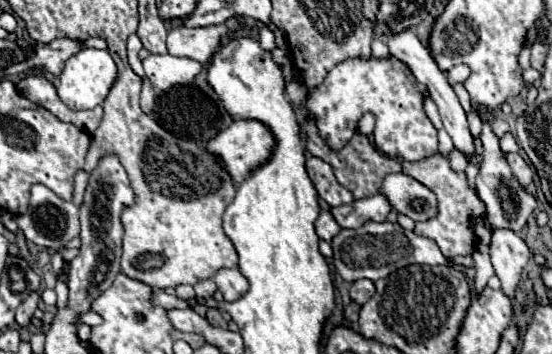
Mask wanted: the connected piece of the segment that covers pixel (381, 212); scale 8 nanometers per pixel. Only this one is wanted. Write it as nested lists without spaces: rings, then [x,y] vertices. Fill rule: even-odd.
[[[377,193],[375,197],[359,199],[349,205],[339,205],[329,211],[335,217],[335,221],[339,223],[339,227],[357,229],[365,221],[385,221],[387,213],[391,211],[391,205],[381,193]]]

